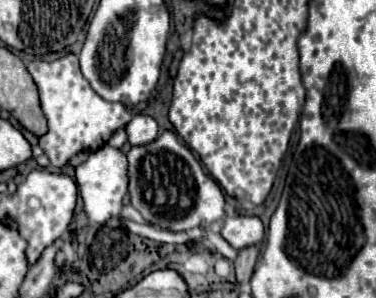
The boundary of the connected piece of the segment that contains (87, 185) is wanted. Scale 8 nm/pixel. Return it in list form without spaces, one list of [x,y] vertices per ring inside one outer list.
[[[105,145],[93,153],[89,153],[89,159],[81,163],[75,169],[75,179],[79,187],[79,195],[83,199],[85,215],[95,219],[109,219],[117,217],[123,207],[123,195],[127,193],[127,159],[119,149],[113,149],[111,145]]]

